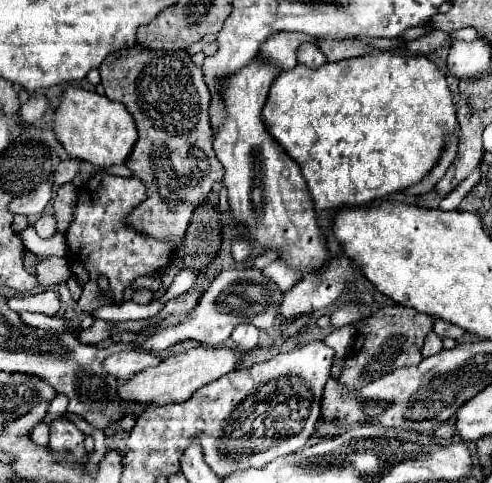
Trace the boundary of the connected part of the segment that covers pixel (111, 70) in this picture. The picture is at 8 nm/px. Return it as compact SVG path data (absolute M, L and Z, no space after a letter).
M128 47L106 57L100 67L100 75L106 97L126 105L128 113L136 121L140 135L126 165L134 171L136 177L146 183L150 197L130 213L130 225L140 233L146 233L160 241L170 241L174 247L178 247L184 239L192 211L206 199L212 183L224 177L224 167L216 159L212 149L212 127L208 117L210 91L202 79L202 71L192 63L186 51L150 51Z

